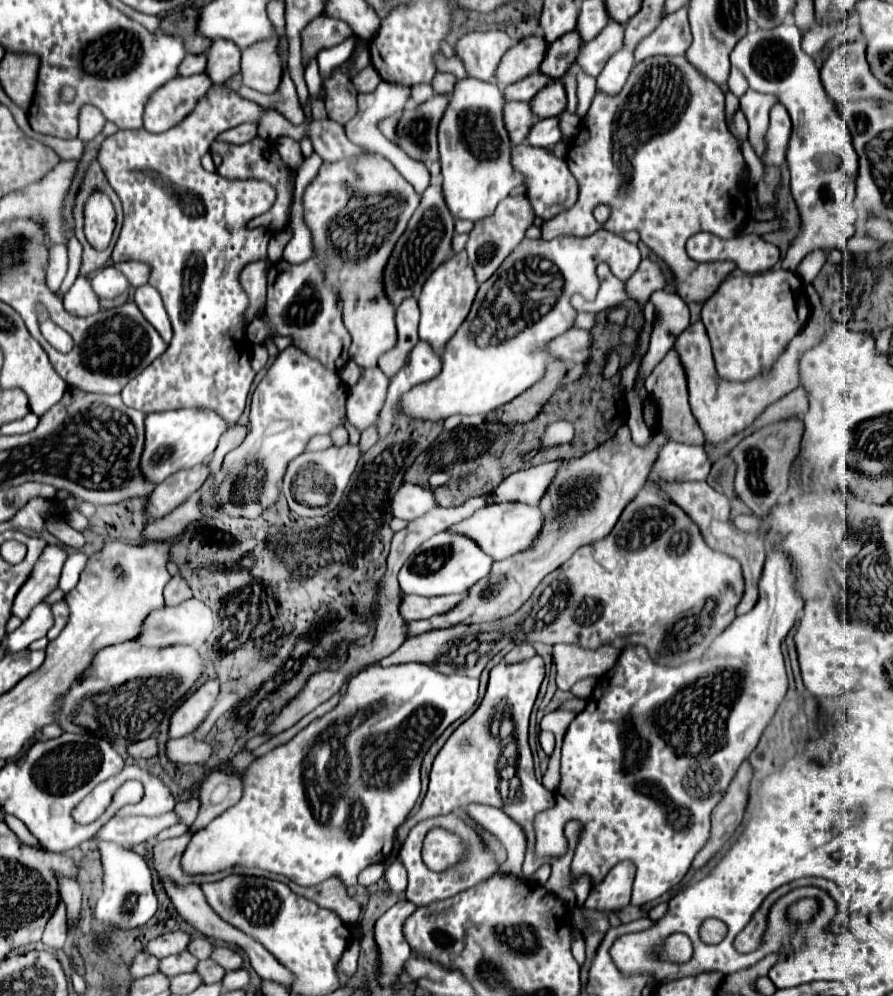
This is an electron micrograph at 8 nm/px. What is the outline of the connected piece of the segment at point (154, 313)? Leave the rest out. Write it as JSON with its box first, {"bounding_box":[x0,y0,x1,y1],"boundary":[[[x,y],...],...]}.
{"bounding_box":[135,283,173,343],"boundary":[[[149,283],[147,285],[141,285],[141,287],[135,289],[135,303],[141,309],[141,313],[145,315],[145,319],[163,337],[163,341],[169,343],[173,331],[171,331],[171,323],[169,323],[169,317],[167,317],[167,311],[163,307],[163,301],[161,301],[159,291],[155,287],[151,287]]]}

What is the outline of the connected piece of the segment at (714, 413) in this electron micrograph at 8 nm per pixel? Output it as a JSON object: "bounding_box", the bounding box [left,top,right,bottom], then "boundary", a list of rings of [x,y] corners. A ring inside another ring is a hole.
{"bounding_box":[675,297,837,445],"boundary":[[[815,297],[813,299],[813,313],[811,319],[807,321],[807,325],[799,331],[797,337],[791,339],[791,343],[787,345],[787,349],[781,353],[781,357],[775,361],[775,365],[757,375],[751,381],[741,381],[741,383],[731,383],[731,381],[723,381],[713,365],[713,355],[711,355],[711,343],[709,343],[709,335],[705,331],[705,325],[701,321],[697,321],[695,325],[689,325],[683,335],[677,337],[675,341],[675,349],[681,357],[681,363],[685,365],[687,371],[687,383],[689,383],[689,405],[691,411],[701,427],[701,431],[705,433],[705,443],[707,445],[721,445],[725,441],[729,441],[731,437],[739,435],[741,431],[749,429],[755,419],[775,401],[779,401],[783,395],[795,391],[801,385],[801,377],[799,377],[799,359],[801,355],[815,347],[817,343],[821,343],[825,339],[825,335],[831,331],[831,325],[837,319],[833,317],[833,313],[829,309],[823,307],[821,299]]]}

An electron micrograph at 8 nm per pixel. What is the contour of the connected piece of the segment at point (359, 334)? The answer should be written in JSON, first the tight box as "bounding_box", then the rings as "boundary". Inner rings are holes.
{"bounding_box":[303,153,421,369],"boundary":[[[377,153],[323,163],[319,175],[303,195],[305,221],[313,233],[315,249],[329,251],[331,265],[337,265],[337,257],[343,259],[339,281],[343,283],[343,321],[353,337],[349,355],[363,369],[377,367],[379,357],[397,343],[395,307],[381,289],[381,275],[419,199],[421,197],[399,171]]]}

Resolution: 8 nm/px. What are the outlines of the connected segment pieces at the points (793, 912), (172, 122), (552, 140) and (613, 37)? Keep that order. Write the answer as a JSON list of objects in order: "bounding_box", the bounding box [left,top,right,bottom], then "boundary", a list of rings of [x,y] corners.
[{"bounding_box":[787,898,819,922],"boundary":[[[812,898],[800,899],[788,908],[787,917],[791,922],[808,922],[818,909],[819,903],[817,903],[817,900]]]},{"bounding_box":[143,73,213,133],"boundary":[[[207,73],[171,79],[149,99],[143,115],[145,129],[149,133],[161,133],[175,127],[195,109],[211,85],[213,81],[209,81]]]},{"bounding_box":[529,117,561,149],"boundary":[[[549,117],[549,119],[539,119],[529,133],[529,143],[533,147],[545,147],[551,149],[561,141],[561,127],[559,127],[559,117]]]},{"bounding_box":[577,21,625,77],"boundary":[[[609,21],[609,25],[601,31],[601,35],[585,43],[585,47],[577,57],[577,65],[585,69],[589,75],[597,77],[603,71],[605,63],[609,61],[609,55],[617,53],[623,47],[623,39],[625,39],[625,25]]]}]

